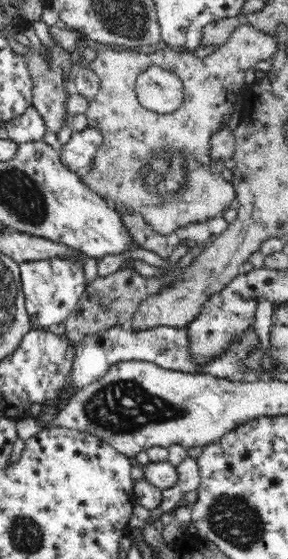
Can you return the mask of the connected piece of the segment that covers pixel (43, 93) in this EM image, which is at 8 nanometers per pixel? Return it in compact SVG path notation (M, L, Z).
M53 43L53 57L52 57L52 69L49 69L47 61L45 61L45 49L44 54L40 54L37 50L33 50L28 57L28 66L30 75L33 79L33 90L32 90L32 106L37 109L37 112L43 121L45 121L45 130L47 132L53 132L56 135L62 129L64 125L63 114L63 102L65 102L65 91L66 83L70 79L63 72L69 72L71 68L70 54L63 48L57 48L56 44Z

